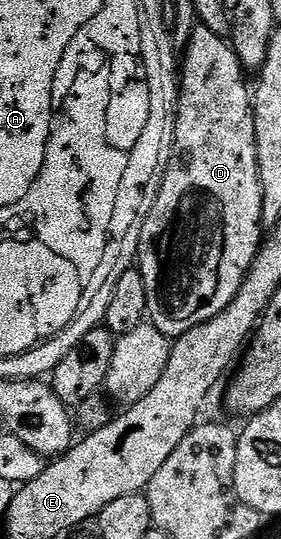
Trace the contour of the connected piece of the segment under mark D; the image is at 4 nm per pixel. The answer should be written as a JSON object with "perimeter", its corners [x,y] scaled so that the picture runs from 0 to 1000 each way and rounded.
{"perimeter":[[[719,46],[687,56],[648,108],[619,206],[623,258],[484,456],[491,499],[520,527],[523,596],[612,631],[776,586],[833,557],[932,455],[911,223],[890,160],[868,154],[875,132],[822,83]]]}

